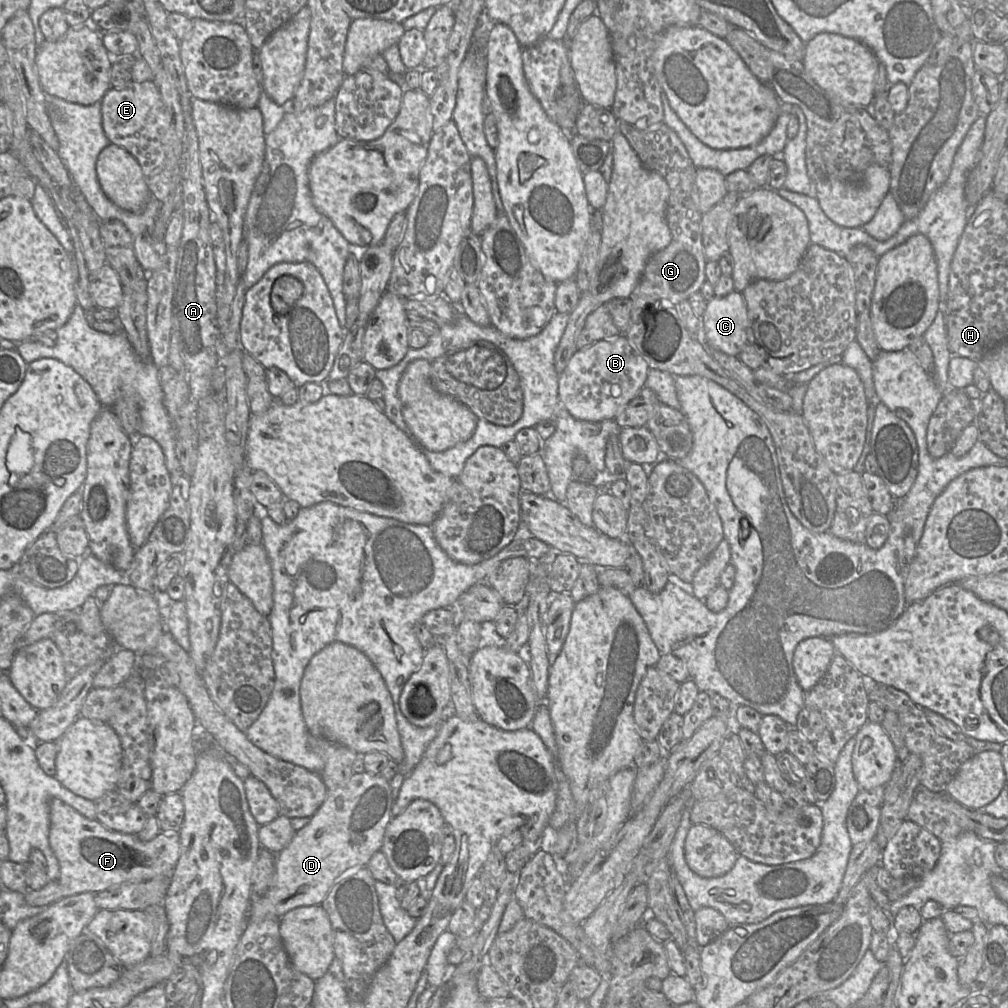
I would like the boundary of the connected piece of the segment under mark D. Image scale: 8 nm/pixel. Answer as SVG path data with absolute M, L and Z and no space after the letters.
M367 772L353 774L346 785L329 790L309 823L275 855L273 885L264 897L250 904L248 919L281 918L297 907L321 905L341 877L366 866L371 856L380 851L393 804L390 783Z

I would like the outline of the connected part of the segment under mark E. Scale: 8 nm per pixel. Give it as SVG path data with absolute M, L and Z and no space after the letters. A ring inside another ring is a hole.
M130 81L123 88L110 87L101 101L105 135L112 144L125 148L137 159L151 194L158 201L164 201L180 186L183 141L175 131L155 82Z

